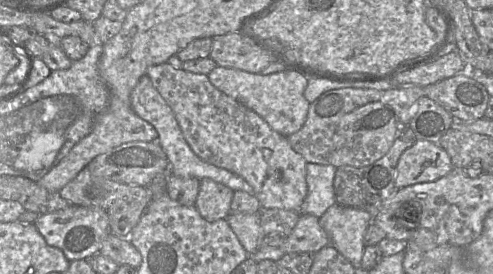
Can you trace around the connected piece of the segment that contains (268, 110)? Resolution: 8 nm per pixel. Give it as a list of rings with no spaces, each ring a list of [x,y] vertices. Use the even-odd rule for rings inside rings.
[[[217,65],[207,76],[214,87],[257,113],[283,136],[289,137],[299,131],[307,119],[310,103],[304,92],[308,80],[299,73],[284,70],[262,75]]]

